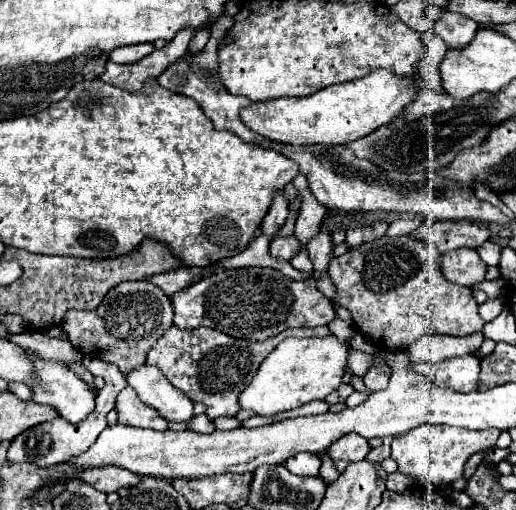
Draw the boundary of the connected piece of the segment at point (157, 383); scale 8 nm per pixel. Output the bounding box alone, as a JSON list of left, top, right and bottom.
[127,365,193,423]

